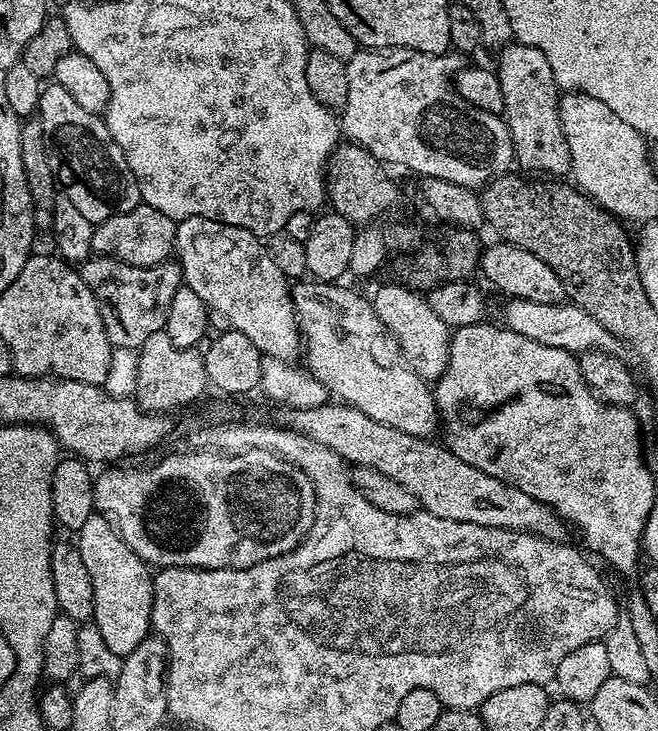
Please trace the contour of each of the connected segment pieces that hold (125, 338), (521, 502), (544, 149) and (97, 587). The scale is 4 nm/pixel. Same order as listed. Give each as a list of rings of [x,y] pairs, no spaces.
[[[93,254],[79,265],[78,271],[82,282],[86,282],[86,286],[90,286],[90,290],[98,302],[104,333],[113,348],[138,350],[142,346],[142,342],[146,342],[146,338],[150,338],[150,334],[163,332],[170,298],[174,298],[176,291],[182,287],[180,266],[176,262],[165,262],[154,266],[130,266],[126,262],[115,260],[113,256]]]
[[[329,402],[322,406],[314,406],[306,410],[298,408],[291,409],[287,413],[287,427],[293,433],[308,436],[314,442],[326,446],[334,454],[340,456],[341,461],[349,465],[361,468],[373,468],[386,474],[386,478],[394,478],[398,486],[410,490],[414,494],[417,505],[423,511],[434,514],[438,518],[446,518],[454,522],[474,522],[478,526],[490,526],[491,528],[505,528],[511,532],[529,532],[531,536],[540,536],[543,540],[563,541],[568,528],[563,524],[561,513],[555,508],[530,498],[522,489],[510,486],[458,458],[443,443],[431,444],[428,438],[411,436],[402,430],[394,430],[394,426],[382,426],[382,422],[374,422],[374,418],[366,418],[362,410],[352,408],[343,402]]]
[[[509,42],[499,49],[497,56],[500,57],[494,63],[494,71],[500,83],[502,119],[508,125],[515,163],[520,163],[528,174],[567,177],[572,170],[572,159],[560,121],[558,85],[546,54],[519,42]]]
[[[93,514],[86,518],[78,533],[78,547],[82,562],[86,562],[86,570],[90,570],[90,582],[94,586],[91,623],[98,626],[98,634],[102,634],[102,642],[106,642],[106,650],[121,658],[128,656],[150,636],[153,573],[149,565],[138,558],[130,546],[126,546],[107,515]]]

